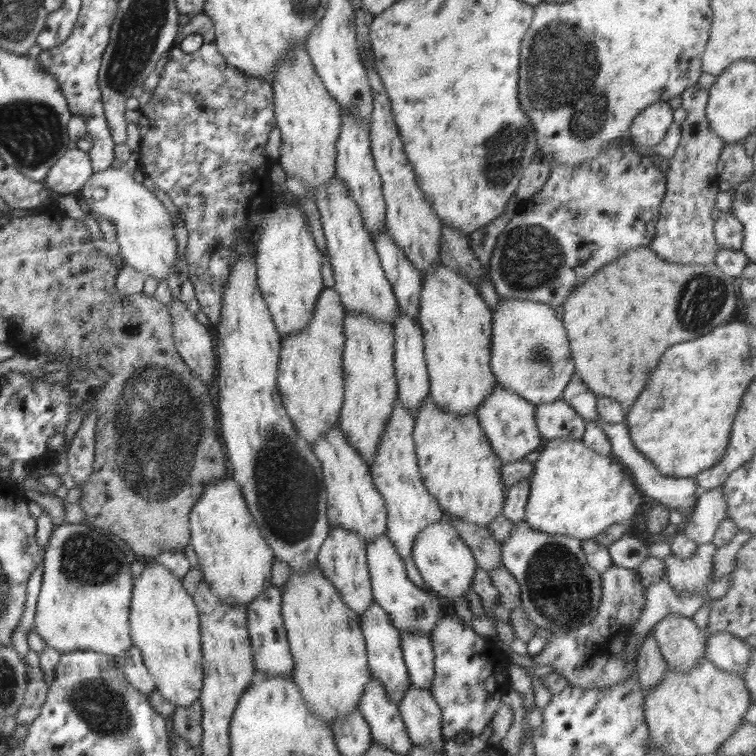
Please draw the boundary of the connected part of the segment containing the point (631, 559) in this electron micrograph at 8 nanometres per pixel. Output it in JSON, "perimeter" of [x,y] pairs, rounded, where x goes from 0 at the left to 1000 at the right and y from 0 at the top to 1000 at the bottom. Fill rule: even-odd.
{"perimeter":[[[836,702],[823,708],[813,718],[803,724],[810,738],[810,747],[823,751],[840,753],[856,737],[854,720],[841,712]]]}

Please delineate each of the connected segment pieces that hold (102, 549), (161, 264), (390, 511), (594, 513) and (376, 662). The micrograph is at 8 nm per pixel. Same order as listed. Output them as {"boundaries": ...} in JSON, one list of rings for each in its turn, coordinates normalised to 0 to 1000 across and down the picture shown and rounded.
{"boundaries":[[[[107,690],[103,693],[82,692],[79,696],[74,696],[63,714],[63,721],[58,725],[58,742],[56,742],[57,761],[56,761],[56,778],[53,780],[53,787],[50,788],[48,810],[45,816],[45,824],[42,831],[48,839],[53,839],[56,847],[61,849],[63,856],[69,856],[79,862],[89,864],[99,860],[118,860],[118,861],[132,861],[139,866],[151,866],[155,870],[160,870],[172,856],[176,853],[175,844],[172,841],[172,800],[175,796],[175,783],[177,779],[179,766],[173,749],[177,741],[184,738],[180,733],[175,733],[169,728],[169,722],[164,717],[153,717],[153,712],[148,709],[142,701],[134,701],[132,698],[124,698],[115,690]]],[[[143,221],[138,226],[123,228],[106,254],[108,265],[130,290],[140,288],[151,296],[155,307],[153,321],[157,324],[164,349],[194,365],[206,366],[209,373],[222,370],[224,360],[235,348],[229,295],[217,271],[206,262],[204,254],[189,245],[184,233],[165,221]]],[[[524,526],[516,554],[508,562],[508,573],[505,573],[501,590],[496,597],[491,631],[495,643],[508,657],[512,675],[511,708],[534,742],[540,766],[550,776],[560,779],[562,769],[557,765],[545,738],[545,721],[548,721],[548,713],[556,702],[586,685],[586,675],[579,669],[579,663],[566,652],[558,635],[558,626],[554,623],[546,582],[549,561],[549,549],[534,538],[529,528]]],[[[749,579],[718,582],[712,597],[714,604],[706,611],[706,626],[701,632],[701,656],[693,676],[693,689],[701,697],[728,706],[751,708],[771,716],[799,704],[812,692],[835,693],[835,685],[847,669],[849,652],[812,603],[791,601],[776,593],[769,582]]],[[[495,794],[484,803],[484,808],[479,811],[475,823],[483,847],[489,892],[508,906],[508,914],[513,917],[513,925],[519,925],[519,929],[526,933],[532,927],[532,922],[537,919],[540,909],[544,907],[533,869],[530,839],[513,819],[513,811]]]]}

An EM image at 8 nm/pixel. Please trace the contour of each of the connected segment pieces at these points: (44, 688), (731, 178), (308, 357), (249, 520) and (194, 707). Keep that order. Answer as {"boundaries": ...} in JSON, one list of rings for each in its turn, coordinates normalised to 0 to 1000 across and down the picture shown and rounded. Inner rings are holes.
{"boundaries":[[[[53,881],[37,882],[36,910],[30,930],[20,944],[21,958],[40,958],[53,944],[65,913],[65,905],[57,894]]],[[[981,188],[962,189],[948,214],[947,229],[951,238],[964,241],[968,250],[996,235],[996,208],[987,204]]],[[[430,380],[418,396],[407,430],[398,439],[372,448],[366,485],[368,516],[392,570],[411,590],[442,560],[447,560],[455,534],[452,472],[456,455],[454,444],[456,413],[447,388],[439,380]]],[[[296,630],[296,634],[280,636],[275,644],[270,644],[265,660],[251,676],[250,690],[253,720],[262,737],[269,765],[275,769],[280,784],[291,790],[291,795],[302,800],[327,800],[336,790],[344,790],[353,775],[360,775],[361,728],[344,705],[339,689],[325,669],[325,660],[320,656],[317,642],[307,630]]],[[[263,926],[257,927],[247,935],[233,935],[228,946],[229,964],[237,975],[249,980],[255,989],[266,987],[269,963],[267,955],[267,933]]]]}

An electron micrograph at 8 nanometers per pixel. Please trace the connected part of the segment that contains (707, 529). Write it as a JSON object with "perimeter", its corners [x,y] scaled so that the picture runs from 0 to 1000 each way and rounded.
{"perimeter":[[[955,642],[930,652],[923,659],[918,675],[901,700],[921,720],[934,720],[942,716],[952,689],[960,684],[960,661],[958,661]]]}

